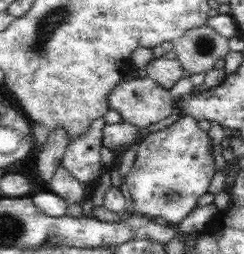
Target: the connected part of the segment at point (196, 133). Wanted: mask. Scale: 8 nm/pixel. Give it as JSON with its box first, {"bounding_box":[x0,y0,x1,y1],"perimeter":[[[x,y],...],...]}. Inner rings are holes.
{"bounding_box":[125,115,218,224],"perimeter":[[[183,115],[182,118],[174,119],[171,125],[164,130],[152,133],[146,140],[142,140],[139,146],[135,148],[134,168],[125,178],[126,188],[130,191],[135,212],[146,217],[160,216],[166,220],[166,224],[182,222],[189,212],[199,206],[200,198],[209,192],[211,181],[218,171],[213,158],[211,143],[208,132],[199,128],[199,122],[193,118],[193,115]]]}

